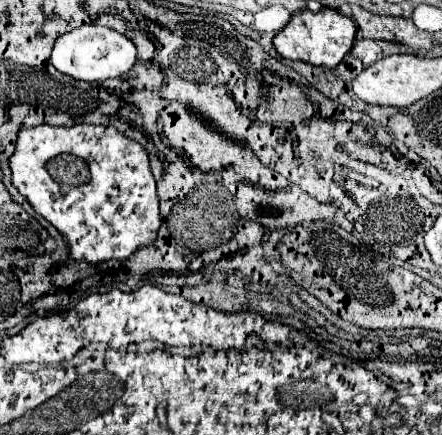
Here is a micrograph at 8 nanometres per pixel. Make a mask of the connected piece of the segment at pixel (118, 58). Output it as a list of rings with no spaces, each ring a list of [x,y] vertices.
[[[97,24],[79,26],[71,32],[57,36],[51,52],[51,64],[59,72],[85,82],[99,82],[99,80],[121,76],[135,64],[135,60],[137,60],[137,48],[129,38],[121,36],[111,28],[103,28]]]

